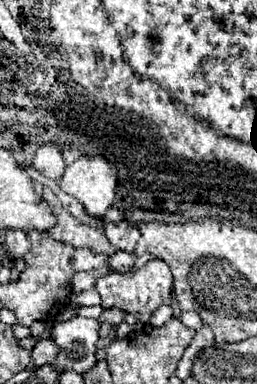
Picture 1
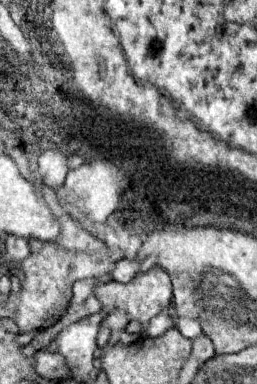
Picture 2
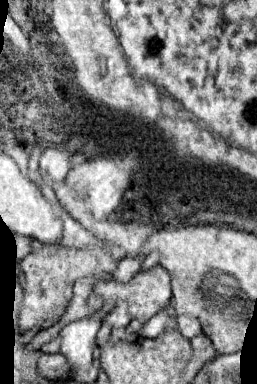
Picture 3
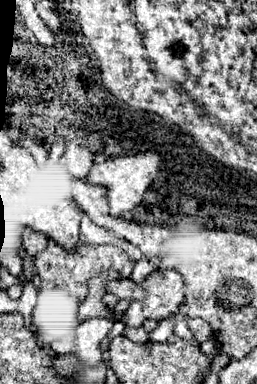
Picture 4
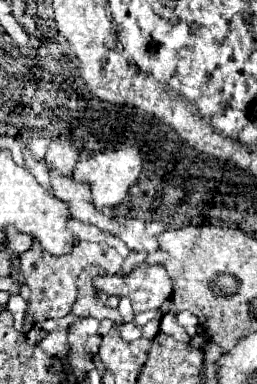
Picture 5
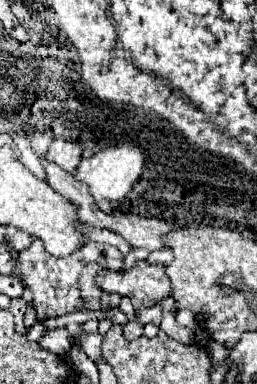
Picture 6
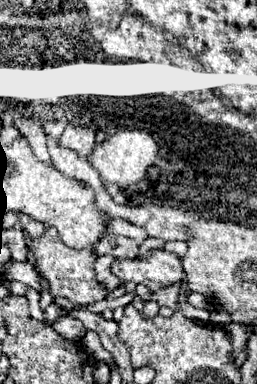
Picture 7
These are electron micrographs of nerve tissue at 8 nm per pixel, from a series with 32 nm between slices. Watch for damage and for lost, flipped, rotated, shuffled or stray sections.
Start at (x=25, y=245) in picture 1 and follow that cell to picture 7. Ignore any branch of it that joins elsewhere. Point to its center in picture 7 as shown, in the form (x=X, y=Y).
(x=33, y=228)

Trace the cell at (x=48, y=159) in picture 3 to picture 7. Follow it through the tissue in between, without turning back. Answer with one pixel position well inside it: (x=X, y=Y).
(x=79, y=139)

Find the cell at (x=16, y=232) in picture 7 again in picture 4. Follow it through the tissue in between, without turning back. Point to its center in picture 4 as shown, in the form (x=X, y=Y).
(x=10, y=258)

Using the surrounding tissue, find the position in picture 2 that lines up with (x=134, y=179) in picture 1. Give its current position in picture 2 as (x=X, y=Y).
(x=135, y=188)

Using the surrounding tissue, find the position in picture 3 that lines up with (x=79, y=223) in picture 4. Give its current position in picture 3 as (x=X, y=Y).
(x=63, y=223)

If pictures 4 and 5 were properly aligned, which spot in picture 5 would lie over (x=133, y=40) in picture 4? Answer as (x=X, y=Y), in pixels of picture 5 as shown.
(x=108, y=38)

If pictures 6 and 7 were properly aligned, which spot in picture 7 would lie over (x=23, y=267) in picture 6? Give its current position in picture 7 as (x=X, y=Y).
(x=37, y=255)

